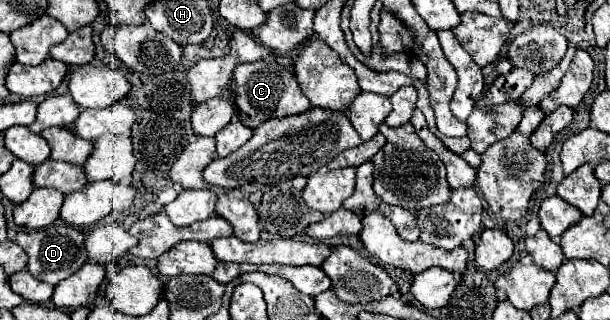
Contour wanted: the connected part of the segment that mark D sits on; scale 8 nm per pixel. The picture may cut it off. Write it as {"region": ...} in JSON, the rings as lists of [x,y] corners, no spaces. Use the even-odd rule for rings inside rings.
{"region":[[[54,222],[44,230],[32,232],[18,232],[16,244],[28,254],[28,272],[42,282],[56,286],[60,280],[74,274],[82,264],[86,264],[86,248],[84,248],[84,232],[76,230],[74,226]]]}

